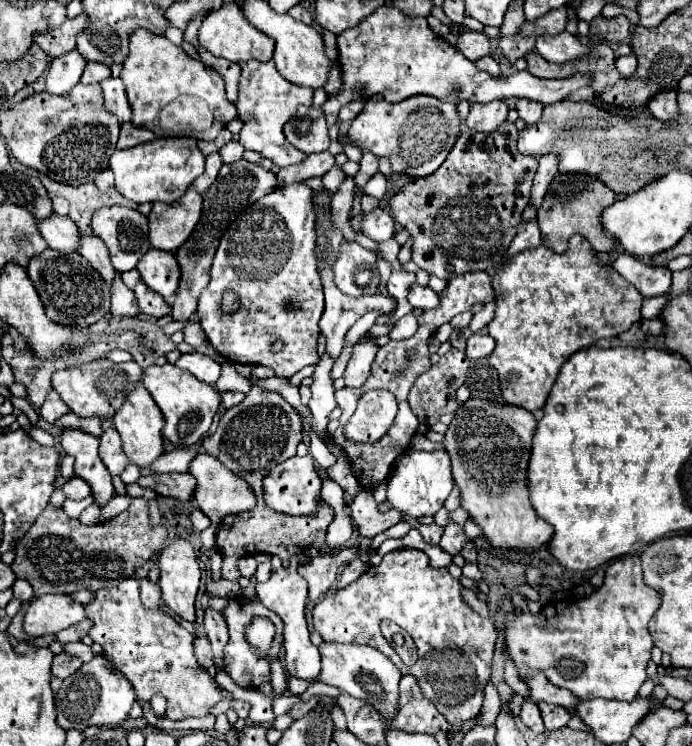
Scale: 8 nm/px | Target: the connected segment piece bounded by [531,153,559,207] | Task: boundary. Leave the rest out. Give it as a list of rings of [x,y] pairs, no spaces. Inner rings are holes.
[[[547,153],[539,159],[539,169],[535,173],[533,189],[531,189],[531,203],[535,207],[539,207],[539,201],[543,201],[543,193],[547,193],[551,179],[557,175],[557,163],[559,159],[555,153]]]

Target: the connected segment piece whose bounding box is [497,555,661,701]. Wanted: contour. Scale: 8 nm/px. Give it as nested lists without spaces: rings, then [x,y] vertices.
[[[627,555],[615,559],[613,565],[605,571],[605,581],[595,593],[583,599],[561,599],[559,603],[553,601],[551,605],[543,607],[537,615],[523,611],[521,615],[515,613],[515,607],[511,603],[511,595],[505,595],[499,603],[499,611],[505,615],[505,645],[507,645],[507,657],[517,665],[519,679],[521,679],[521,667],[533,667],[541,671],[553,685],[569,689],[581,699],[617,699],[617,701],[631,701],[637,697],[639,687],[647,679],[647,663],[651,659],[653,641],[647,629],[649,619],[661,605],[661,595],[645,585],[643,573],[641,573],[641,561],[637,555]]]

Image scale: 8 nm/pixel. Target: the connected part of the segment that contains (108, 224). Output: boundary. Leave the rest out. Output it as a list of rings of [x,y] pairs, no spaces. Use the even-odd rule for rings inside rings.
[[[101,207],[99,211],[95,211],[95,215],[91,219],[91,229],[109,247],[111,263],[113,263],[113,267],[119,273],[135,269],[135,265],[139,263],[143,253],[147,253],[151,249],[149,235],[147,235],[147,231],[149,231],[147,217],[143,213],[139,213],[137,209],[129,209],[129,207]]]

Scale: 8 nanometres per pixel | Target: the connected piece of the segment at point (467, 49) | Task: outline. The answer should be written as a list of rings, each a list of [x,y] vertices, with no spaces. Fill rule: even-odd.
[[[463,31],[457,41],[457,49],[471,61],[479,59],[481,53],[489,53],[489,39],[483,33],[475,31]],[[485,43],[485,45],[483,45]]]

